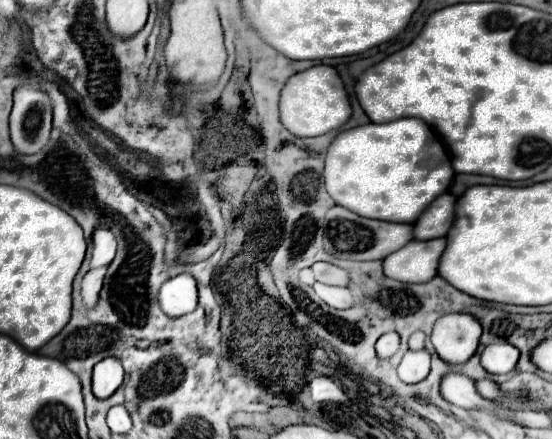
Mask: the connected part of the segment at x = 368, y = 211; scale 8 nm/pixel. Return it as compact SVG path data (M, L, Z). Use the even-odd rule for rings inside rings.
M400 119L390 123L368 123L340 133L326 153L324 181L330 197L354 213L360 213L368 219L396 221L396 223L414 223L424 209L440 195L446 193L454 177L452 163L440 139L432 129L420 119Z

